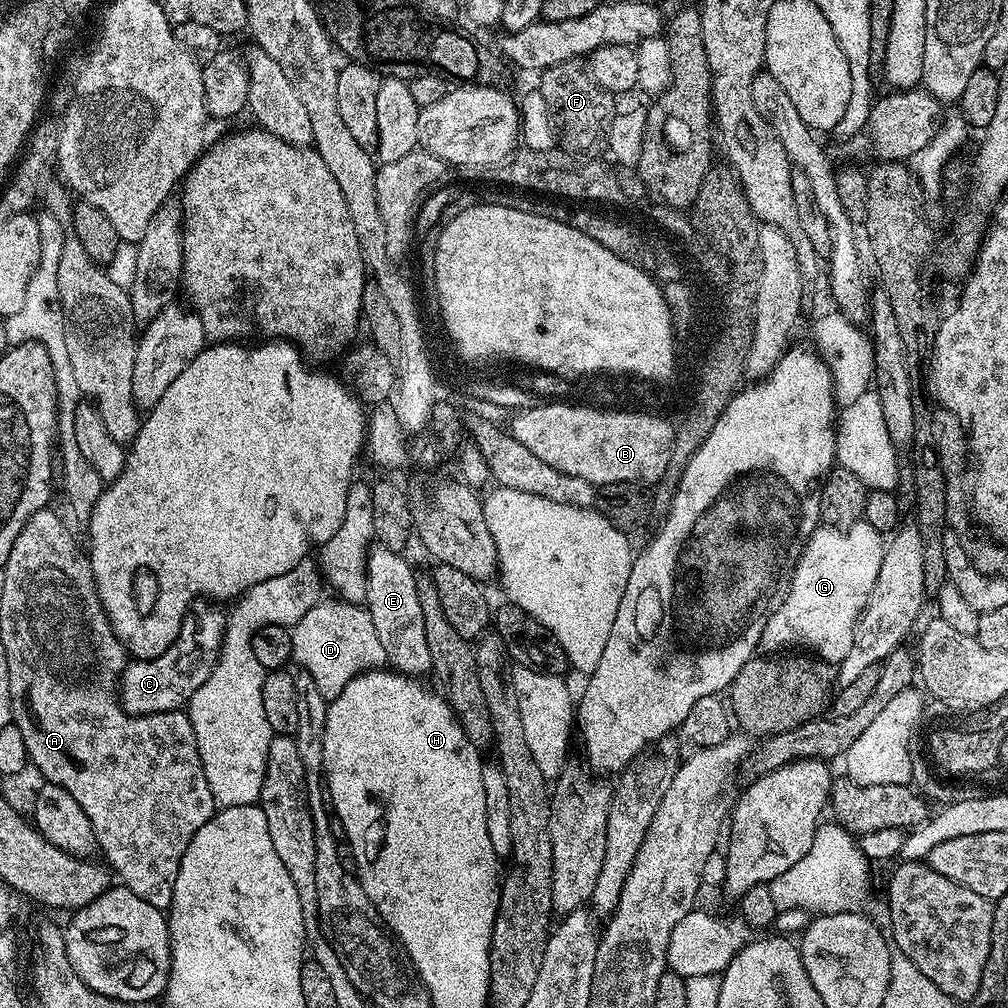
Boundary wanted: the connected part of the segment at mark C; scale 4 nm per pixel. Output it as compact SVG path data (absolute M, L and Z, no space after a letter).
M197 602L184 618L178 638L158 658L133 659L124 665L120 676L120 705L132 716L149 716L159 712L174 712L183 709L194 690L210 678L224 637L226 612L219 603Z

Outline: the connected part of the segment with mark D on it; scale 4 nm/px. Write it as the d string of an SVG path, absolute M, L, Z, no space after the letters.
M321 598L290 628L292 660L300 663L299 667L314 678L314 686L318 686L322 698L329 701L338 698L338 694L342 694L346 688L346 682L361 672L380 670L388 664L386 650L374 630L367 607L364 604L351 604L349 600L331 599Z

